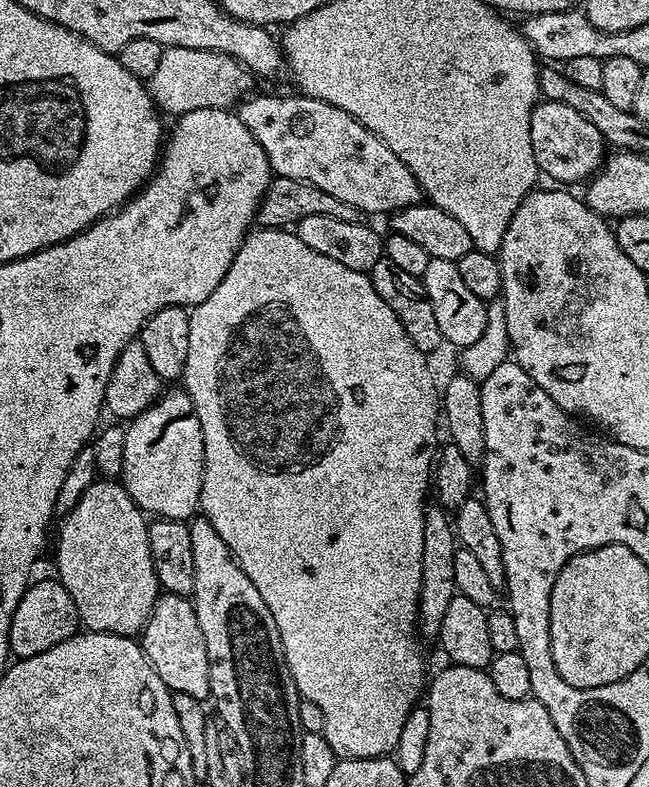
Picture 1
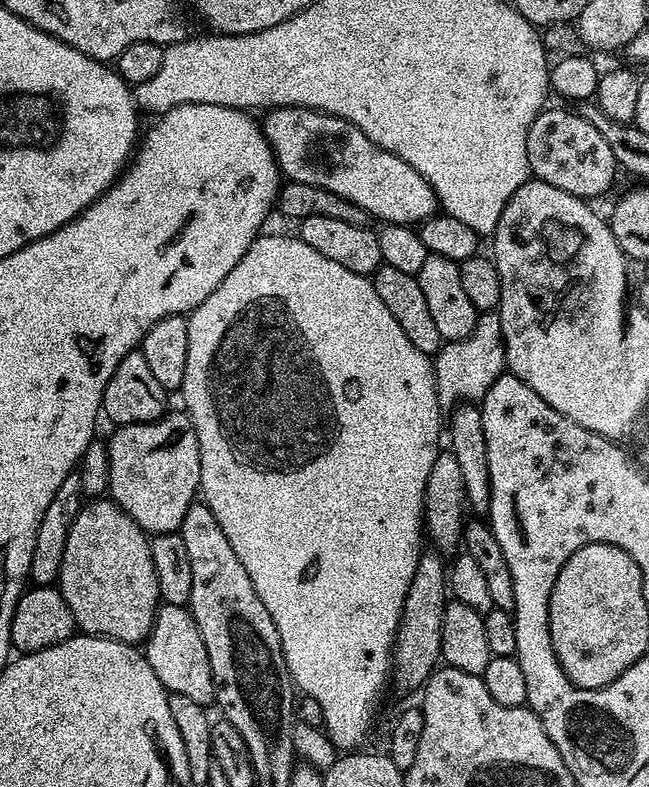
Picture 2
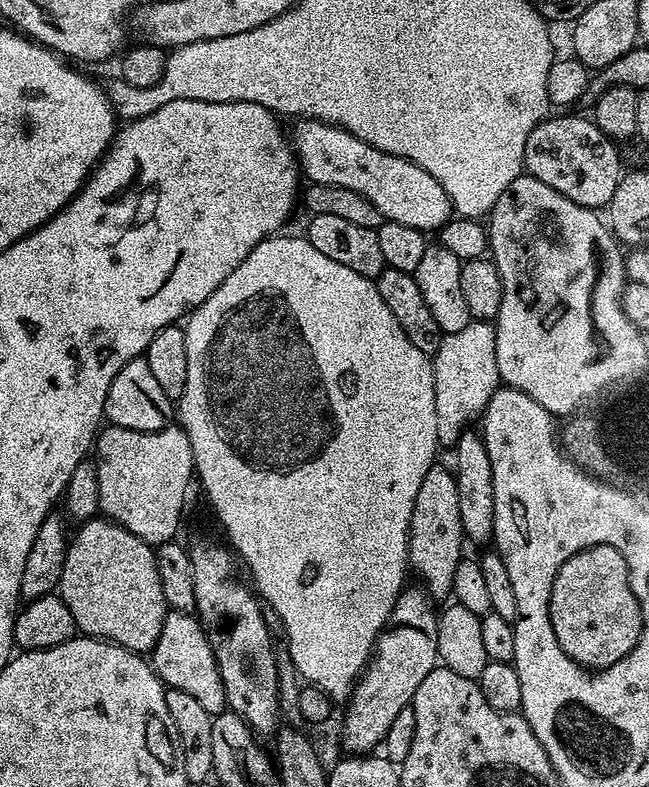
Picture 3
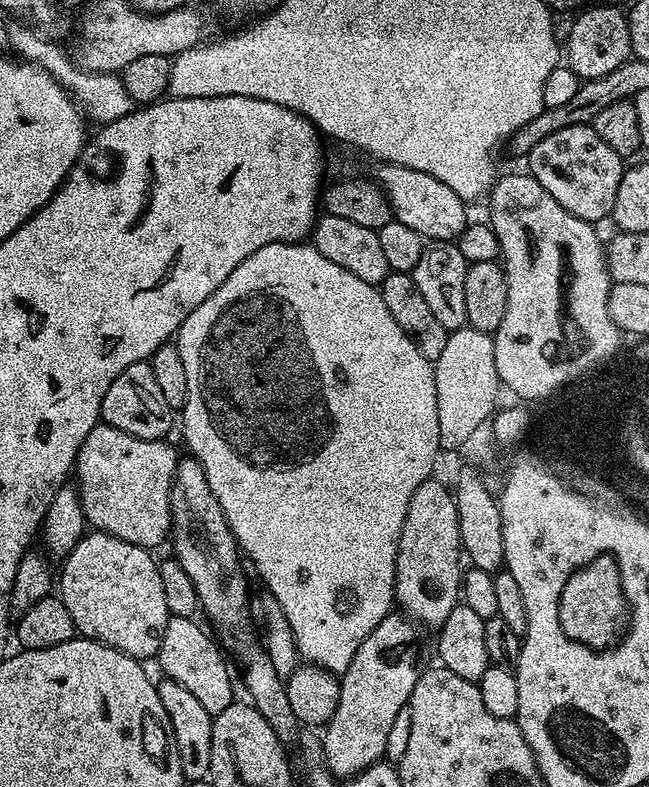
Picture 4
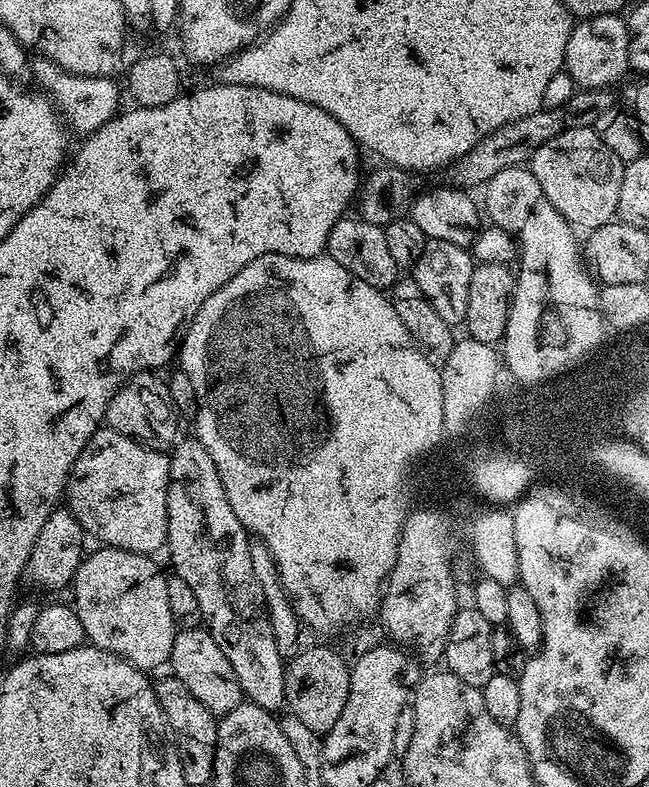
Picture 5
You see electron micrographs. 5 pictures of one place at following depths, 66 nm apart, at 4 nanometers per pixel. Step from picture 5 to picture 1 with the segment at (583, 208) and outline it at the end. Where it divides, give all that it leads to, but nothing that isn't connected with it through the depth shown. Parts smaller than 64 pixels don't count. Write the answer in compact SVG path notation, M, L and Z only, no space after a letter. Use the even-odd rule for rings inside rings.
M544 100L537 103L530 118L530 142L537 169L543 175L545 172L552 179L549 181L560 186L576 186L572 184L578 183L579 180L587 181L599 172L601 164L606 159L606 145L602 134L598 134L597 128L590 122L586 122L586 118L582 118L582 114L578 114L578 110L573 110L571 106L562 106L562 102Z

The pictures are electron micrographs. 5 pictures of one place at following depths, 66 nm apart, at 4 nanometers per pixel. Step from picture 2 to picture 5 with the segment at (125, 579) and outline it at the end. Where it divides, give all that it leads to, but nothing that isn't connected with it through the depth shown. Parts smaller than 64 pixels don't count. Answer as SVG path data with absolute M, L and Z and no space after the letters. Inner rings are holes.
M97 547L97 552L89 551L80 561L70 585L70 603L78 614L78 622L82 622L85 637L95 647L112 652L127 660L141 670L160 668L172 658L174 638L178 625L170 612L169 595L166 594L168 576L155 564L151 555L143 556L137 552L127 552L121 548Z

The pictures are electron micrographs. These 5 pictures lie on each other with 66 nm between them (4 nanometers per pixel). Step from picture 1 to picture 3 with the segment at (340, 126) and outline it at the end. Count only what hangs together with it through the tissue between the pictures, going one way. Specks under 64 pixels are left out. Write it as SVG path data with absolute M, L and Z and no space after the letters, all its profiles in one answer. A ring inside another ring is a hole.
M297 119L290 128L290 143L297 165L305 177L314 184L342 186L362 194L380 211L384 220L402 222L402 226L414 226L425 234L435 233L453 219L452 203L438 186L438 178L430 178L422 166L406 158L398 158L362 142L346 129L321 120Z

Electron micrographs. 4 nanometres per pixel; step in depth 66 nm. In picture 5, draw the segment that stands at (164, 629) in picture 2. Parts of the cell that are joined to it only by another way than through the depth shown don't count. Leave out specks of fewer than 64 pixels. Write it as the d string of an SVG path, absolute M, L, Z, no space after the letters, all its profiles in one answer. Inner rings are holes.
M181 627L177 631L172 647L170 672L182 682L182 686L186 686L186 690L190 690L190 694L194 694L194 698L198 698L198 702L202 702L202 706L206 706L206 710L210 710L217 718L225 716L242 702L234 666L230 666L226 654L222 654L222 649L218 646L218 642L214 642L207 627Z

